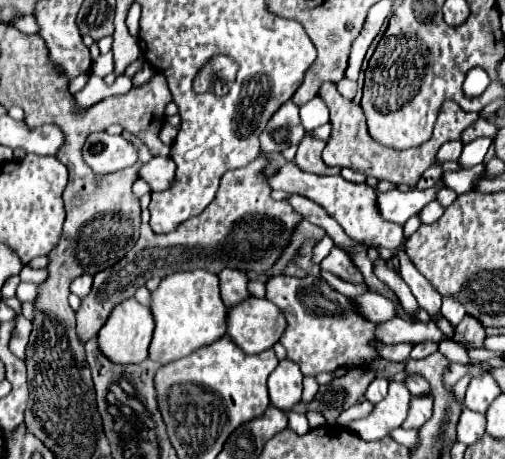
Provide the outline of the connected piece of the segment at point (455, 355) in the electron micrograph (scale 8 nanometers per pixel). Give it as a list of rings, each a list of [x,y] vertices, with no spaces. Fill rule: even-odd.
[[[443,339],[441,343],[439,343],[439,351],[449,359],[449,361],[453,361],[453,363],[461,363],[461,365],[471,365],[473,361],[469,359],[469,355],[467,355],[467,351],[463,349],[463,347],[459,347],[455,341],[451,341],[451,339]]]

